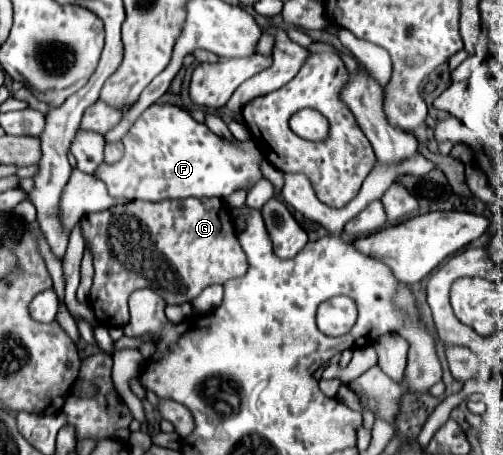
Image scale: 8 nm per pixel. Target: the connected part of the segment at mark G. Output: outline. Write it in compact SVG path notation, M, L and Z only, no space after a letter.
M185 198L185 200L161 200L161 202L145 202L133 200L123 206L113 206L109 210L97 214L85 214L83 220L83 236L89 242L95 266L93 288L89 296L89 304L97 316L97 322L107 328L123 328L129 320L127 300L131 292L139 288L151 288L167 304L187 304L195 296L199 296L207 286L223 284L225 280L239 278L247 272L249 264L245 252L239 246L235 232L235 218L231 208L221 198Z

